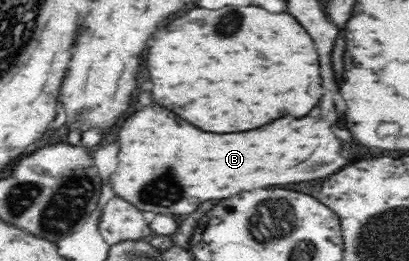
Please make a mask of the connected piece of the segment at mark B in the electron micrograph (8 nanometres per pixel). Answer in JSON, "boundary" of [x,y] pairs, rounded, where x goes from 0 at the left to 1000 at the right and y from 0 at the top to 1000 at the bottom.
{"boundary":[[[807,364],[787,372],[782,418],[782,448],[689,448],[645,479],[641,494],[597,510],[504,510],[411,418],[352,418],[323,441],[293,494],[293,625],[289,648],[267,670],[271,720],[284,751],[333,785],[333,801],[347,812],[372,808],[379,820],[423,828],[474,816],[484,785],[494,770],[509,770],[513,755],[548,762],[606,724],[645,724],[665,709],[704,709],[802,678],[836,648],[851,617],[831,594],[836,548],[812,510],[812,479],[826,471],[831,441]]]}

